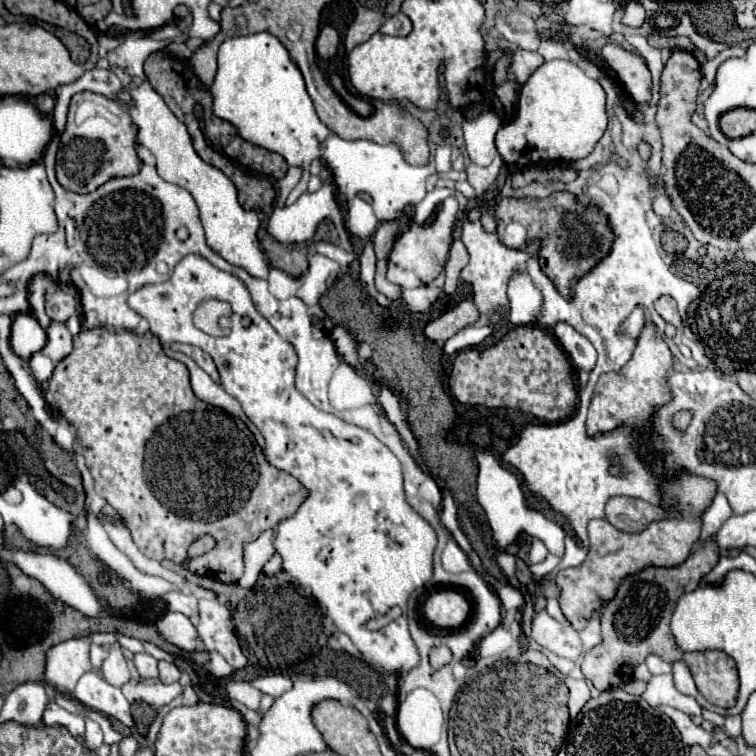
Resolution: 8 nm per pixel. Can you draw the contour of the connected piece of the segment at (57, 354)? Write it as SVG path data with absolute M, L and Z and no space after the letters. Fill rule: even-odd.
M51 323L47 327L47 345L41 349L51 361L59 363L73 351L73 337L63 323Z

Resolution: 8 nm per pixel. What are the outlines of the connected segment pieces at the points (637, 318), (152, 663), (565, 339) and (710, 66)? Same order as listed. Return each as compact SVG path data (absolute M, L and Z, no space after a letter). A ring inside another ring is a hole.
M637 307L637 309L621 323L621 331L623 331L625 335L637 339L639 333L641 333L641 329L643 329L643 323L645 323L645 321L643 321L643 309Z
M137 653L135 655L135 667L139 671L139 675L143 679L157 679L159 677L159 671L157 671L157 659L147 655L147 653Z
M565 323L555 325L553 333L579 371L587 371L587 373L593 371L593 365L597 361L597 351L593 349L591 341L587 341L583 335L579 335L573 327Z
M729 47L729 49L725 49L725 51L721 51L715 59L711 59L711 61L707 61L703 67L701 67L701 71L703 71L703 77L709 81L709 83L713 83L715 81L715 71L717 71L717 67L725 61L725 59L729 59L729 57L743 57L743 55L739 55L739 53L735 53L735 47Z

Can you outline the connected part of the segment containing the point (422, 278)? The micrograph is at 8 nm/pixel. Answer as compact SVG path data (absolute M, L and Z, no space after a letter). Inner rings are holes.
M447 197L439 209L439 215L435 217L435 221L431 221L429 225L417 225L411 223L411 227L407 231L403 231L397 241L395 247L389 255L389 271L387 271L387 279L399 287L421 287L433 279L437 279L437 275L443 271L443 265L447 261L451 243L453 243L453 225L457 221L457 199L455 197Z

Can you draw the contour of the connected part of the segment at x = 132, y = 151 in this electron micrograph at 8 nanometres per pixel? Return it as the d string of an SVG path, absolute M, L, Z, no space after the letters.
M77 93L71 99L67 129L61 135L57 151L57 181L73 193L91 193L113 177L137 175L141 159L137 157L137 125L127 109L117 101L97 93Z

